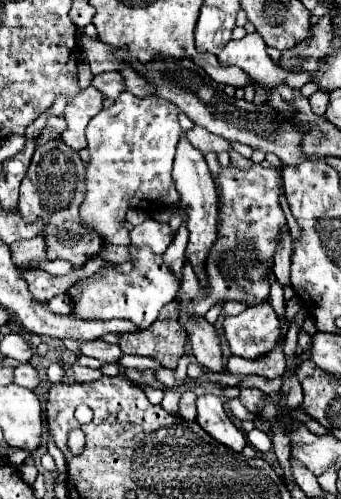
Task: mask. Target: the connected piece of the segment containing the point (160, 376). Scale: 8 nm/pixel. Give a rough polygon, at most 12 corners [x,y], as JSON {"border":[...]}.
{"border":[[156,368],[154,378],[164,386],[178,386],[186,380],[176,380],[168,368]]}

